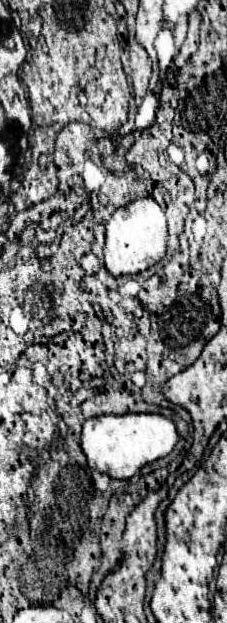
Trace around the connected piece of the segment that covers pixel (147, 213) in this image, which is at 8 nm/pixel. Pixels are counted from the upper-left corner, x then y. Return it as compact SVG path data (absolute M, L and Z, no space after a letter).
M138 198L124 208L118 208L106 224L104 260L112 276L134 276L152 268L166 254L166 216L152 198Z

